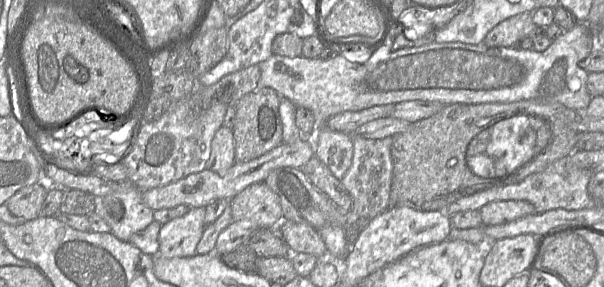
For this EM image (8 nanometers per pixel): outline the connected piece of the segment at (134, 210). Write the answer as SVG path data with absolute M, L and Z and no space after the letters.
M129 187L98 198L96 212L110 227L110 232L122 241L145 229L154 221L153 210L142 200L142 191Z

